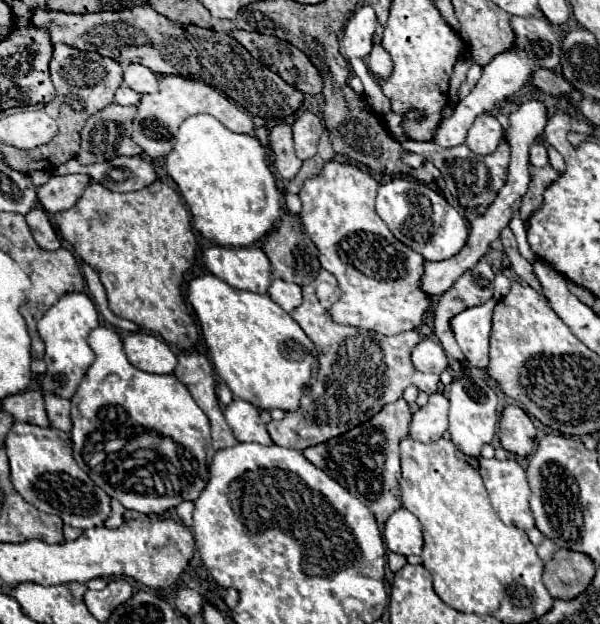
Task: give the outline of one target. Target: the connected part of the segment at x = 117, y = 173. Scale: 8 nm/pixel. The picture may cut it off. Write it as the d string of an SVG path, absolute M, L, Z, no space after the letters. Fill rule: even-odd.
M117 156L115 160L107 160L103 164L93 164L93 166L81 166L69 160L63 166L59 166L55 172L63 174L63 168L73 168L79 174L87 174L91 176L91 180L95 180L97 184L105 186L111 192L141 190L157 180L153 166L141 156L133 156L133 158Z

